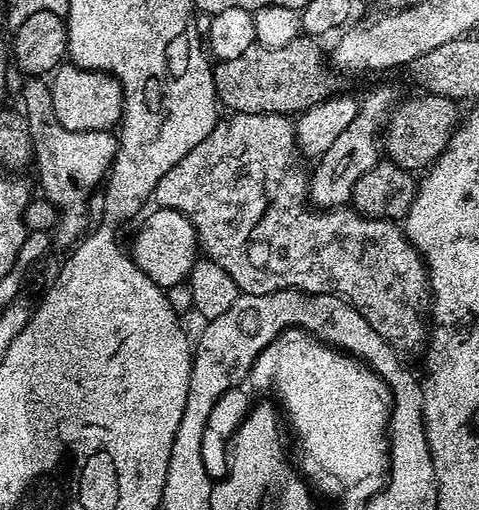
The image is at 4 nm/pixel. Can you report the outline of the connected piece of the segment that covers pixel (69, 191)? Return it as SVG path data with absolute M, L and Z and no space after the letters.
M39 75L25 80L21 107L32 137L33 167L37 169L42 196L58 210L53 228L54 246L66 250L72 248L88 228L88 202L110 172L118 149L118 136L112 130L67 130L56 117L50 82Z

